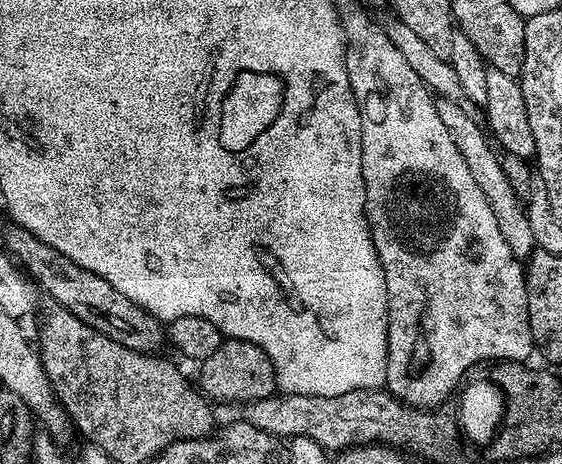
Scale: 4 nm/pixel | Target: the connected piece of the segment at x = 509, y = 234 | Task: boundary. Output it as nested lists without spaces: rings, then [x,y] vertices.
[[[440,98],[436,99],[435,105],[437,106],[437,115],[441,117],[445,130],[449,130],[453,142],[457,142],[457,150],[461,150],[461,158],[465,158],[465,166],[469,166],[469,174],[473,174],[477,186],[481,186],[481,194],[485,194],[485,198],[489,198],[489,206],[493,206],[493,214],[497,217],[497,226],[505,238],[505,243],[509,245],[509,250],[513,250],[513,254],[521,262],[526,261],[531,253],[536,251],[533,230],[529,227],[524,201],[513,190],[509,178],[505,178],[500,153],[493,147],[484,127],[480,123],[478,125],[471,117],[473,115],[470,111],[462,109],[457,102]]]

